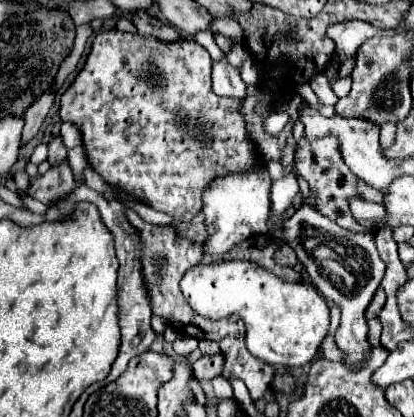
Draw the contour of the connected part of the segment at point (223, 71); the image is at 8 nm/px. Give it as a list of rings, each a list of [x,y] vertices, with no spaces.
[[[223,61],[213,63],[213,91],[221,97],[235,97],[235,99],[245,99],[247,97],[247,85],[239,77],[239,71]]]

